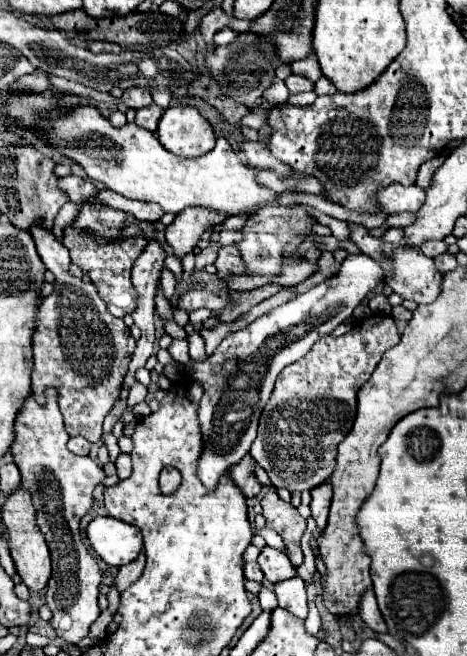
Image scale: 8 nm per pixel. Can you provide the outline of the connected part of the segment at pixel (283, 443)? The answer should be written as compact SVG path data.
M373 314L369 318L358 321L351 332L335 338L323 336L313 344L313 348L295 364L287 366L281 376L277 376L277 384L269 404L265 404L265 412L259 420L257 440L253 442L251 456L253 460L267 472L269 480L275 488L287 488L289 492L303 492L313 490L315 486L323 484L333 474L333 464L337 456L337 444L349 434L353 426L355 412L357 412L357 392L359 388L371 378L373 370L377 368L381 356L399 342L399 332L391 316Z

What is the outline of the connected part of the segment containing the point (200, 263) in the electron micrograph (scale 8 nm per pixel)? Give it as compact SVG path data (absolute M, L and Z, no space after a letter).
M209 244L205 250L201 250L201 252L197 254L195 268L201 270L201 268L205 268L207 264L213 264L213 262L217 260L217 252L219 252L219 248L221 248L221 244Z

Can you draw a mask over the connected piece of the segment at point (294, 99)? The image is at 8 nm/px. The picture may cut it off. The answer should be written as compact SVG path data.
M301 92L301 94L291 94L287 98L287 104L293 104L293 106L305 106L305 104L311 104L317 96L313 92Z

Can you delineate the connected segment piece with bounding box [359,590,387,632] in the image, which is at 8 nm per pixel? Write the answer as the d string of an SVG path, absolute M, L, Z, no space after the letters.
M367 590L367 592L363 594L359 616L361 616L363 622L365 622L369 628L373 628L375 632L387 632L387 624L385 624L385 620L381 618L381 612L379 612L379 608L377 608L373 590Z

